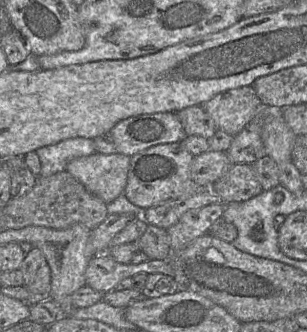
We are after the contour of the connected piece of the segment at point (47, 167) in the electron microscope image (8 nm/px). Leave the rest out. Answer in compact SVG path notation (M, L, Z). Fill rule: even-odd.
M75 137L38 148L36 153L41 161L41 172L38 176L40 178L66 170L67 164L71 160L77 157L90 156L96 153L96 148L93 139Z

